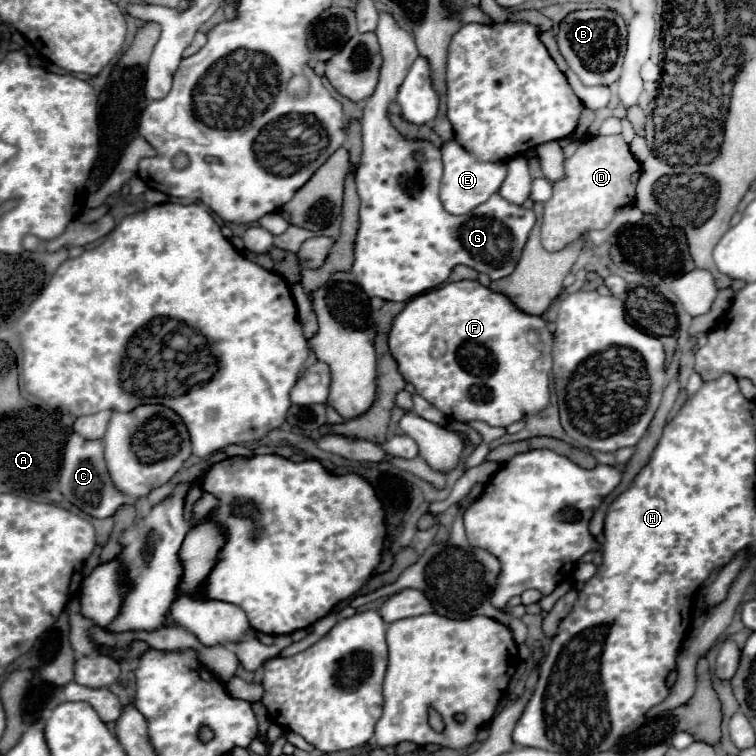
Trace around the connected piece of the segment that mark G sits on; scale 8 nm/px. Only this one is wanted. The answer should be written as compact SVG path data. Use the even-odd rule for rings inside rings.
M381 12L379 14L379 26L375 30L381 54L383 54L383 66L381 76L375 94L367 100L363 118L361 118L361 136L363 136L363 154L361 162L355 172L355 184L357 194L361 200L361 226L355 240L355 262L353 262L353 274L357 276L361 289L367 296L377 296L383 300L393 302L407 302L415 296L419 296L425 290L431 290L439 284L443 284L451 270L457 264L465 264L469 268L475 268L477 272L485 272L491 280L499 280L509 276L515 266L517 258L521 256L521 250L527 242L527 236L535 224L533 210L525 210L521 206L515 206L501 198L499 194L493 194L487 202L483 202L479 208L471 212L469 218L465 216L453 216L445 212L439 200L439 182L441 182L441 152L427 140L405 140L389 122L387 118L387 106L393 102L397 94L397 86L403 82L405 74L409 72L409 66L415 62L417 46L413 42L413 36L405 32L397 20ZM415 152L423 154L423 160L415 160Z

